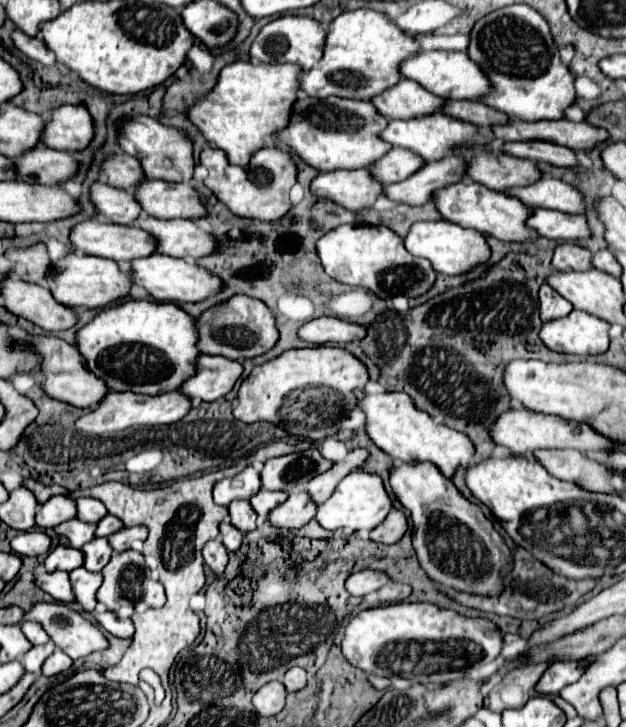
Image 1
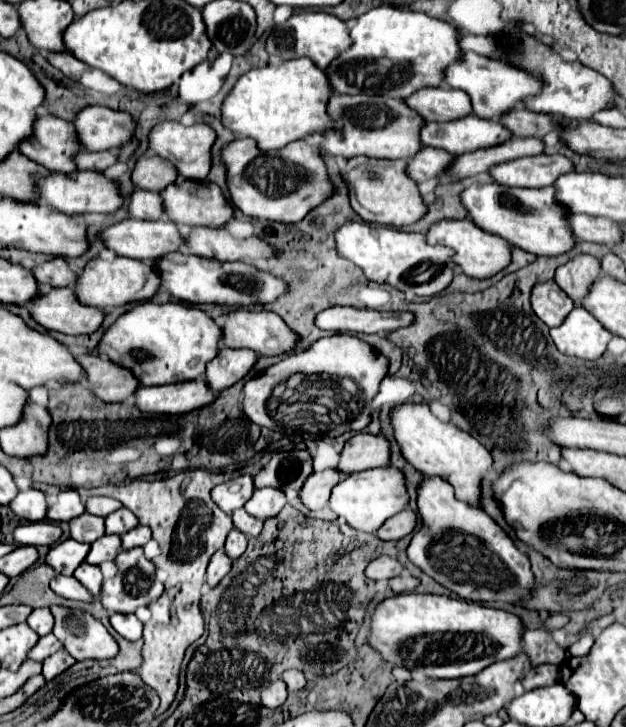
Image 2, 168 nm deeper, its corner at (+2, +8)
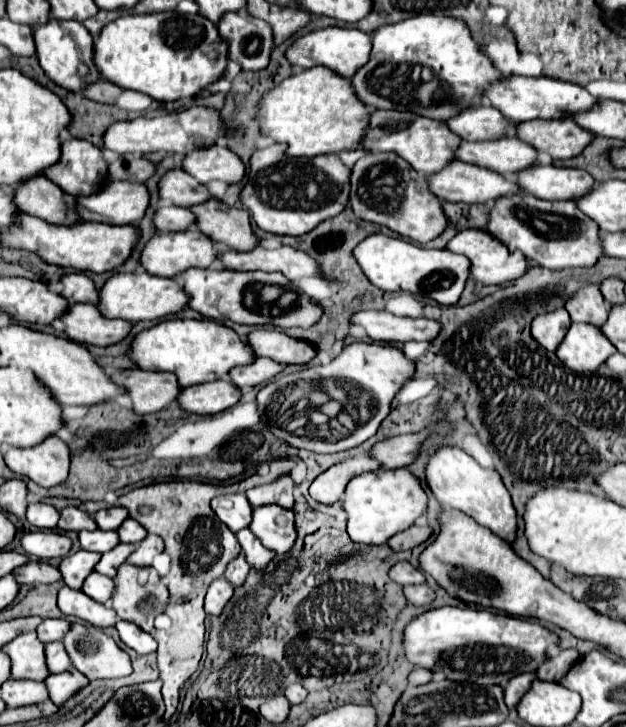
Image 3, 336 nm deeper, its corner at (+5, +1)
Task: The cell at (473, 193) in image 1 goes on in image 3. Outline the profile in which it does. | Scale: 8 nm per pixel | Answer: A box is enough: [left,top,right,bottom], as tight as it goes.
[487,194,603,270]

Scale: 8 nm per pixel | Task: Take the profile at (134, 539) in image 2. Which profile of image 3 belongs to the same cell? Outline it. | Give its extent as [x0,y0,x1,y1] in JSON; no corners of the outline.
[129,534,163,566]

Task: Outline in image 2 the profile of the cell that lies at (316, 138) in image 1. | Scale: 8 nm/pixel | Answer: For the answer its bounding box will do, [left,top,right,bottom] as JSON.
[320,95,420,161]

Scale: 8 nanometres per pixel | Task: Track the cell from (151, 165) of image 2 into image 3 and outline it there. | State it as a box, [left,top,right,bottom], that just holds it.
[159,170,211,208]

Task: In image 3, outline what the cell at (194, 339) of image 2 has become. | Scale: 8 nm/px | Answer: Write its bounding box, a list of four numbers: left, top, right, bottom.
[129,318,257,388]

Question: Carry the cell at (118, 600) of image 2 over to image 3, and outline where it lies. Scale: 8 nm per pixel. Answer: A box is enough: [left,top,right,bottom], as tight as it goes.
[111,562,169,632]

